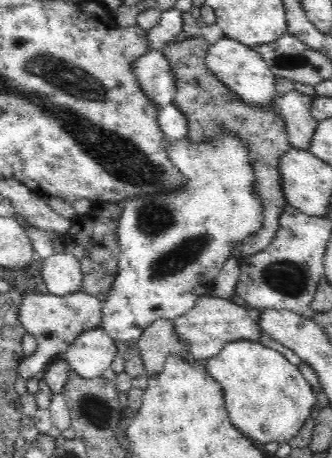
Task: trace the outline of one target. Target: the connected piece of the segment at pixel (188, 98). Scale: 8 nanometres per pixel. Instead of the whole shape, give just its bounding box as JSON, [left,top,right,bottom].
[163,35,293,298]

